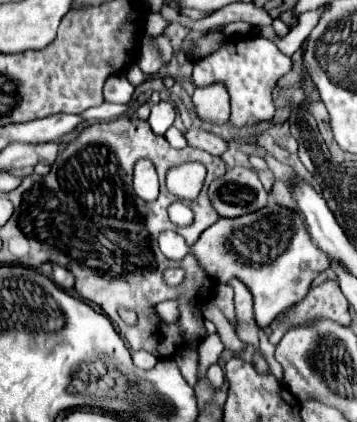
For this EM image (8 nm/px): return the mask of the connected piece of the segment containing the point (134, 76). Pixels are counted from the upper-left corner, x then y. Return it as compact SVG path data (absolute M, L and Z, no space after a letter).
M136 63L130 64L128 68L125 69L124 73L126 78L134 87L137 87L152 78L152 75L143 74Z

